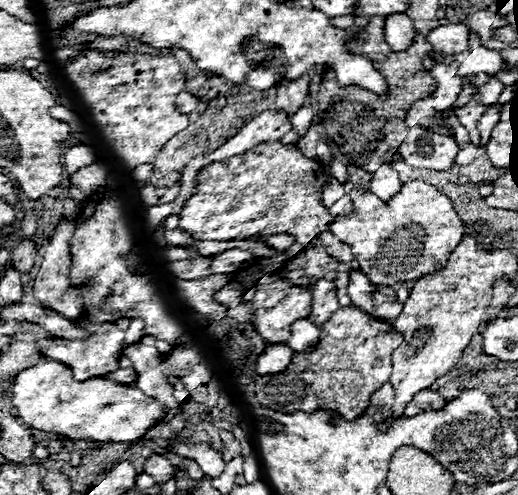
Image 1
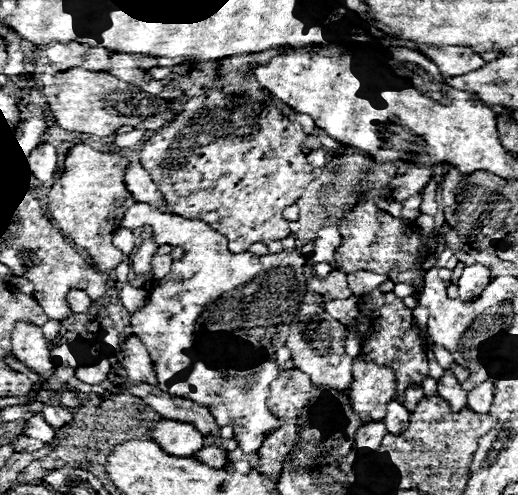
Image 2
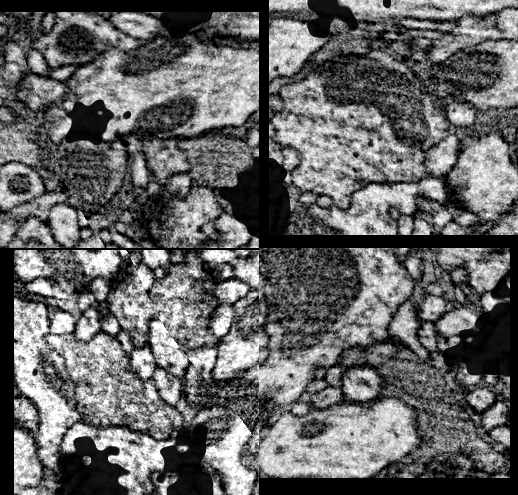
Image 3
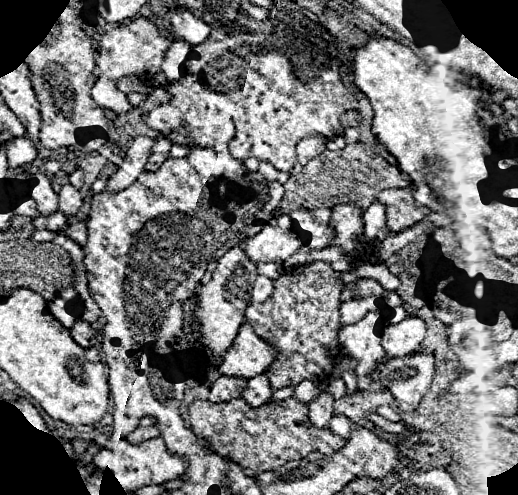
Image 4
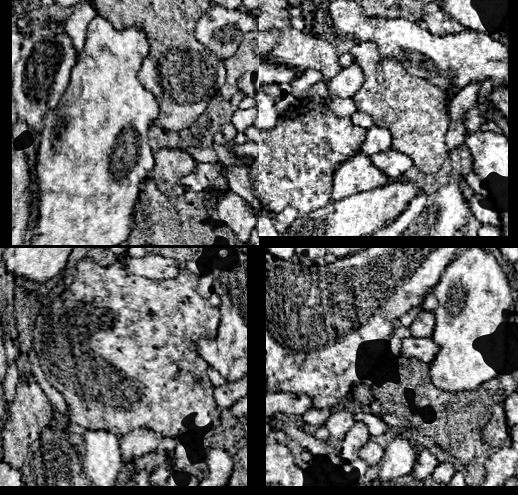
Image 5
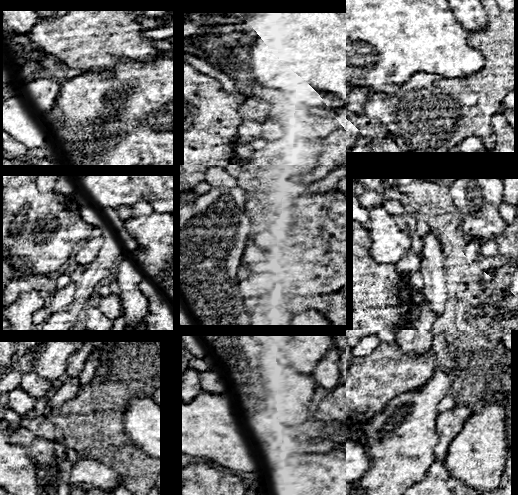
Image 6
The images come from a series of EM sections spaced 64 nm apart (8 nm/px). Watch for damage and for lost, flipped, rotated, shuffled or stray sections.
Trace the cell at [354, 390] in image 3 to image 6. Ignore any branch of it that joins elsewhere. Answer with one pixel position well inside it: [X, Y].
[190, 387]

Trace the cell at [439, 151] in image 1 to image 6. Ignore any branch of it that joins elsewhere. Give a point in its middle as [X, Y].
[478, 194]

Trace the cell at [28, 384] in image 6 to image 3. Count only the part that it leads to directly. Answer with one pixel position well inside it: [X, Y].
[481, 399]

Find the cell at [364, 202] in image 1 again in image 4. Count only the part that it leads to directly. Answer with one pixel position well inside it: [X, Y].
[407, 378]

